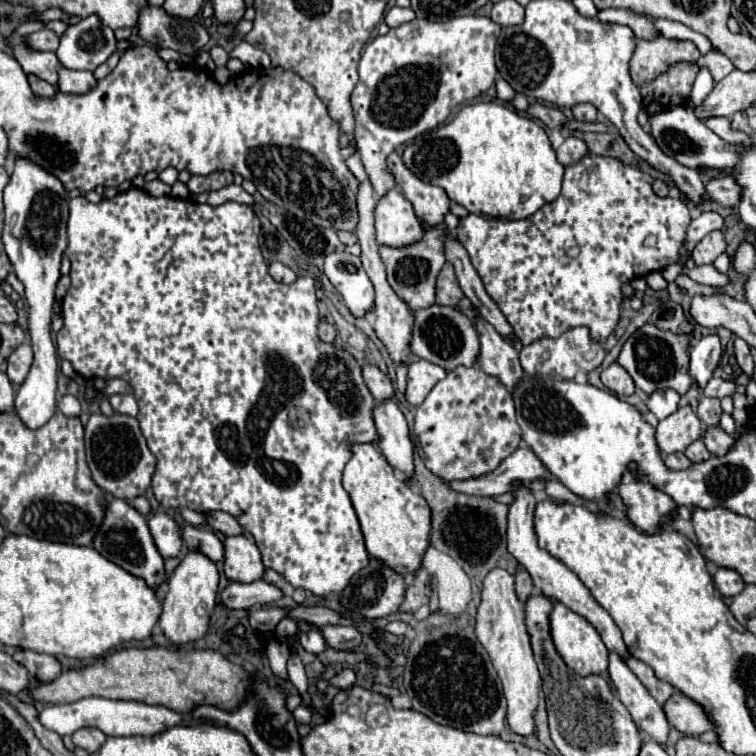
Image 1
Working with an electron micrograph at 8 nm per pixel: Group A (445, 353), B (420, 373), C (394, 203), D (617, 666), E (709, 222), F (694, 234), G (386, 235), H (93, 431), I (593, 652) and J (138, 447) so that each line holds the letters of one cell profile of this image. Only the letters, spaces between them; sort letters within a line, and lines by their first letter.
A
B
C G
D
E F
H J
I

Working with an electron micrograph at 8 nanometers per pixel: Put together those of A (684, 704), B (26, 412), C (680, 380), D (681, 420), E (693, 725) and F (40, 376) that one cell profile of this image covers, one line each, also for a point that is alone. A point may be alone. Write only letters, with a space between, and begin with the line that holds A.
A E
B F
C
D

